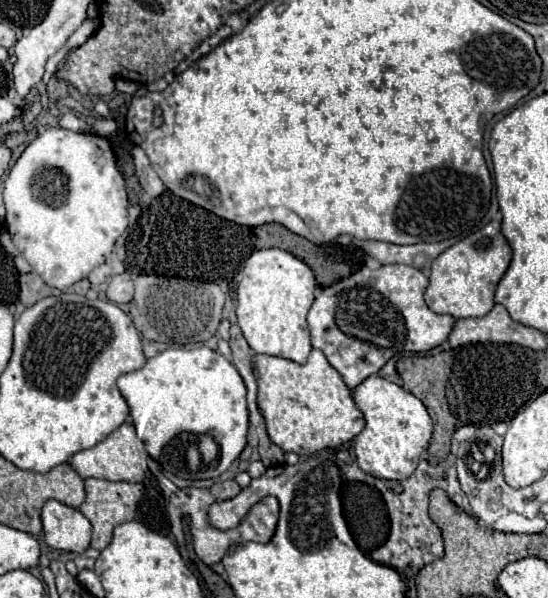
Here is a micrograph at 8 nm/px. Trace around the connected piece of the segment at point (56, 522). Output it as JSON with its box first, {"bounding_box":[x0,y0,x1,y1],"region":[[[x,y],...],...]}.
{"bounding_box":[42,501,92,553],"region":[[[48,501],[42,509],[42,523],[44,539],[50,547],[72,553],[84,553],[90,547],[92,525],[74,507],[60,501]]]}

